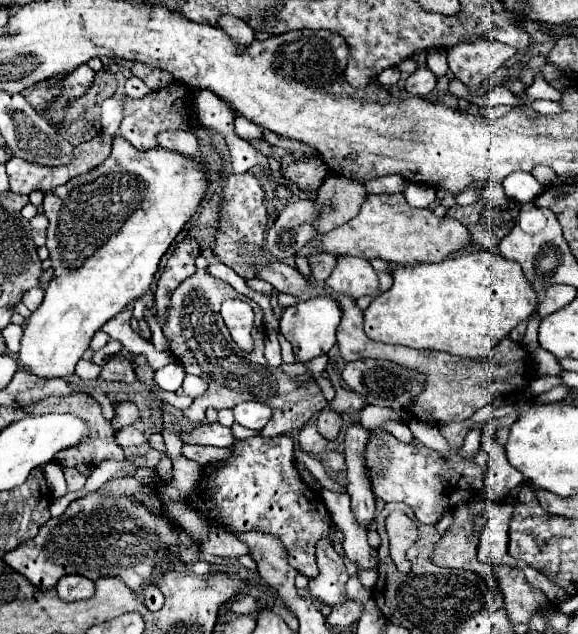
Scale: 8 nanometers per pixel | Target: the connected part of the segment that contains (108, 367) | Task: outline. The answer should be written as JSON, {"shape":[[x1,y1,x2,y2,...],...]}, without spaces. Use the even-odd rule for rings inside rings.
{"shape":[[124,356,110,360,102,369,100,377,105,381,125,382,127,384,136,380,131,362]]}

